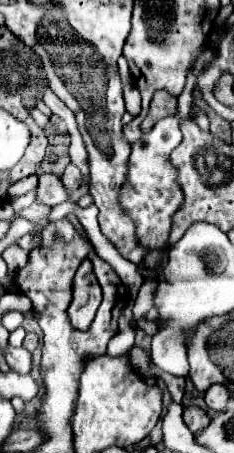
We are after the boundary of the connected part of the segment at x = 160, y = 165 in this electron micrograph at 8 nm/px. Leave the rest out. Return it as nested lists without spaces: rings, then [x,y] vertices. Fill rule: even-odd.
[[[189,68],[187,76],[187,86],[183,94],[179,96],[179,112],[175,116],[163,118],[155,124],[155,128],[147,134],[143,134],[137,142],[131,144],[131,156],[127,162],[127,180],[119,188],[119,206],[127,212],[127,216],[135,224],[135,236],[141,246],[147,250],[163,250],[167,248],[167,236],[171,230],[173,216],[179,208],[185,204],[185,194],[179,186],[179,168],[171,162],[169,154],[171,150],[181,142],[181,130],[179,130],[179,120],[189,116],[189,106],[191,106],[191,90],[195,84],[193,68]]]

